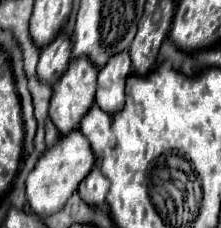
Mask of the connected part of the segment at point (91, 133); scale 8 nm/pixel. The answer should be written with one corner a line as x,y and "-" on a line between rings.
96,104
84,114
80,122
80,132
90,140
92,150
98,158
102,156
102,152
106,152
106,148
110,148
110,140
114,138
110,124
112,124
110,114

